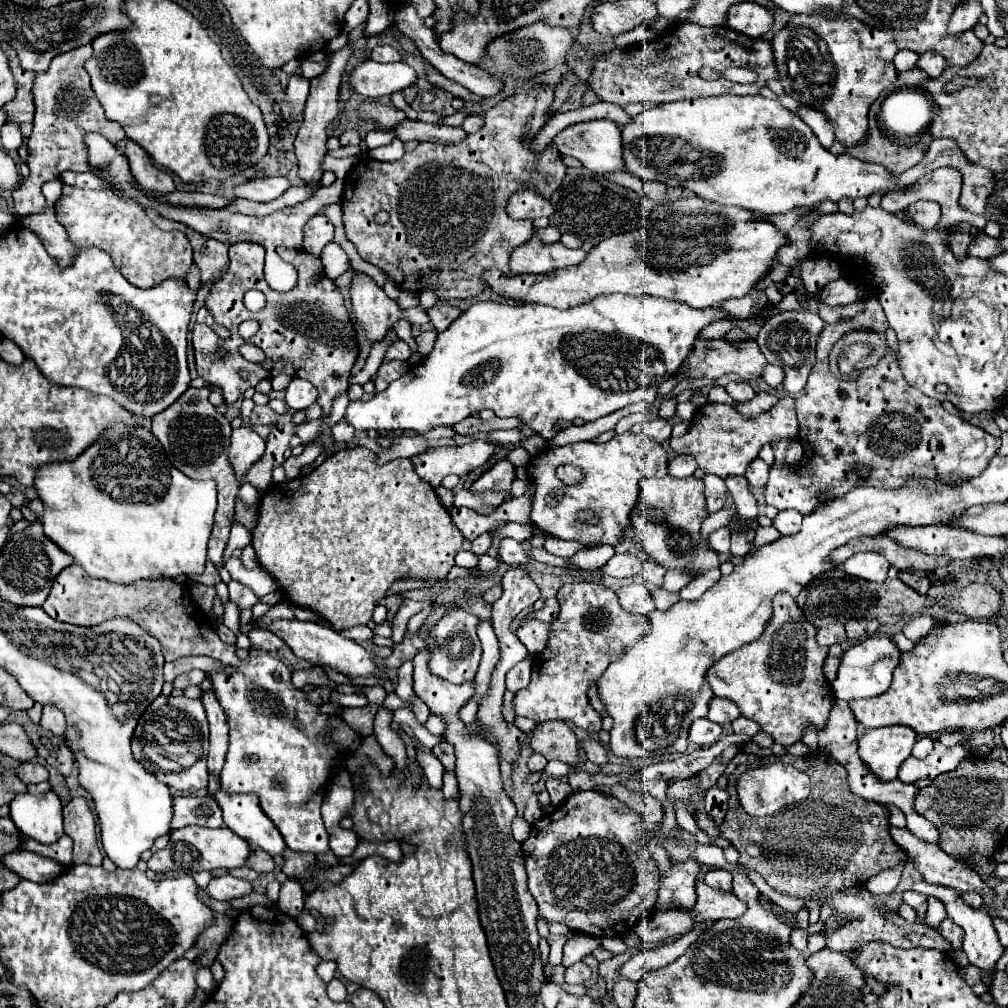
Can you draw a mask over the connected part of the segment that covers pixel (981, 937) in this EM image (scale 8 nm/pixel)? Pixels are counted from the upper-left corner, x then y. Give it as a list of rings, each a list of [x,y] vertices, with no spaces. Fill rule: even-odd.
[[[913,884],[913,890],[919,892],[919,894],[925,894],[925,896],[935,896],[935,898],[939,898],[939,900],[945,904],[947,916],[949,916],[955,924],[959,924],[959,926],[965,930],[965,936],[963,936],[963,952],[967,954],[967,958],[969,958],[969,962],[971,962],[973,966],[977,966],[979,970],[983,970],[983,972],[981,972],[981,982],[983,982],[987,988],[991,988],[991,984],[993,984],[993,974],[995,974],[995,972],[993,972],[993,970],[995,970],[995,964],[997,964],[997,960],[999,960],[1001,954],[1003,954],[1003,946],[1001,946],[999,938],[997,938],[997,932],[995,932],[995,928],[993,928],[991,918],[989,918],[983,910],[969,908],[969,906],[961,900],[961,892],[957,892],[957,890],[951,890],[951,888],[945,888],[945,886],[935,886],[935,884]]]

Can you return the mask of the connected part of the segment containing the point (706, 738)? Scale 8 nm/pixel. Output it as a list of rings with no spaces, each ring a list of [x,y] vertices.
[[[699,718],[691,724],[689,730],[689,740],[695,742],[697,746],[711,746],[721,738],[721,726],[711,722],[709,718]]]

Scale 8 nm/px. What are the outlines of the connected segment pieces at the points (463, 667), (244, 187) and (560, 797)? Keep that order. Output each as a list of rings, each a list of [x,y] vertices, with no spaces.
[[[451,610],[451,614],[445,614],[441,622],[437,622],[433,630],[433,658],[431,658],[431,670],[433,674],[441,676],[443,680],[449,680],[453,684],[465,684],[471,682],[477,674],[477,666],[481,660],[481,642],[477,638],[477,626],[481,624],[481,618],[475,614],[469,614],[467,610]]]
[[[273,176],[273,178],[259,178],[259,180],[239,184],[235,188],[235,194],[239,198],[247,198],[253,202],[271,202],[279,198],[283,192],[287,192],[289,188],[291,188],[289,178]]]
[[[547,778],[547,792],[551,796],[551,804],[553,806],[559,806],[561,802],[565,802],[565,798],[569,794],[573,794],[571,786],[561,778]]]

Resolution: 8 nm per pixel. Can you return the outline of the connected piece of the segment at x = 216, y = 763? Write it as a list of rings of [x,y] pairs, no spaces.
[[[213,690],[203,692],[201,702],[205,706],[209,728],[211,728],[211,740],[209,740],[211,748],[209,748],[209,756],[207,756],[207,768],[209,768],[209,774],[219,778],[221,768],[225,764],[227,750],[229,750],[229,724],[227,724],[225,712],[223,712],[221,704],[217,702],[217,696]]]

